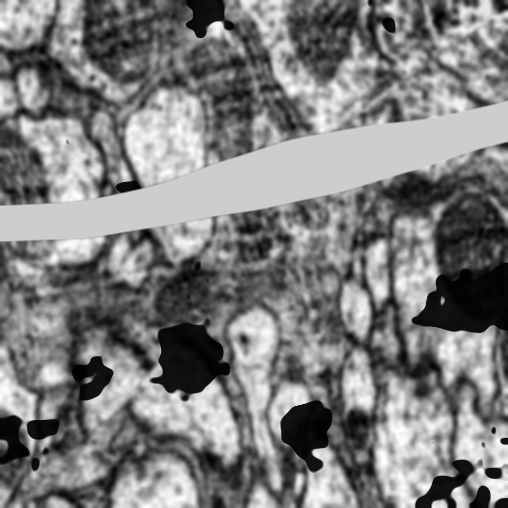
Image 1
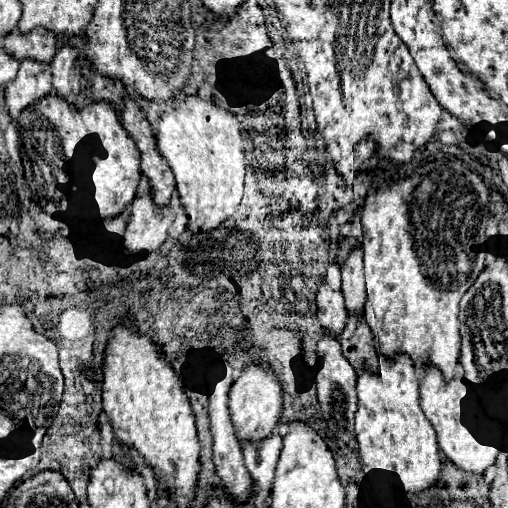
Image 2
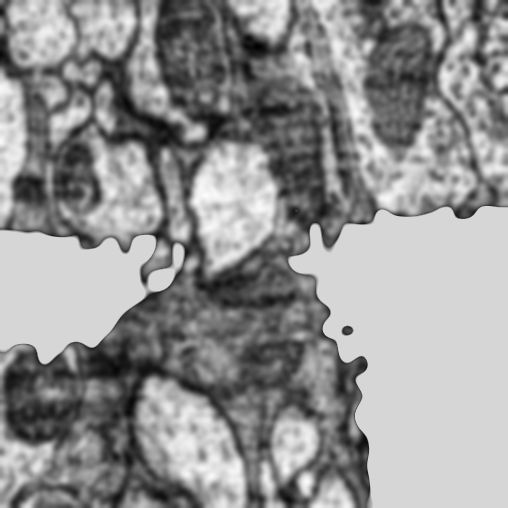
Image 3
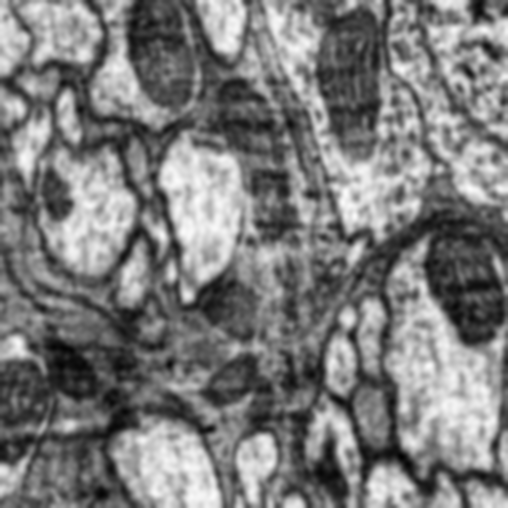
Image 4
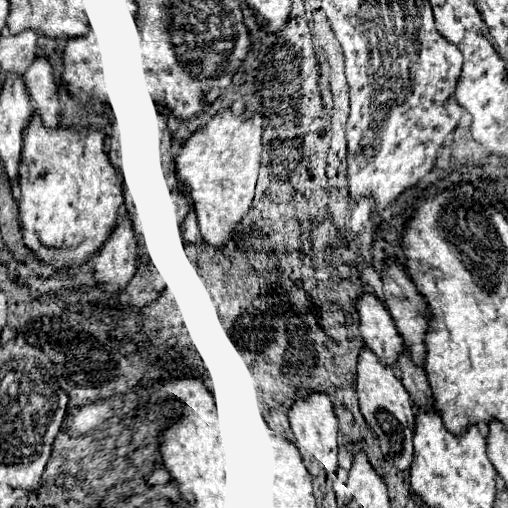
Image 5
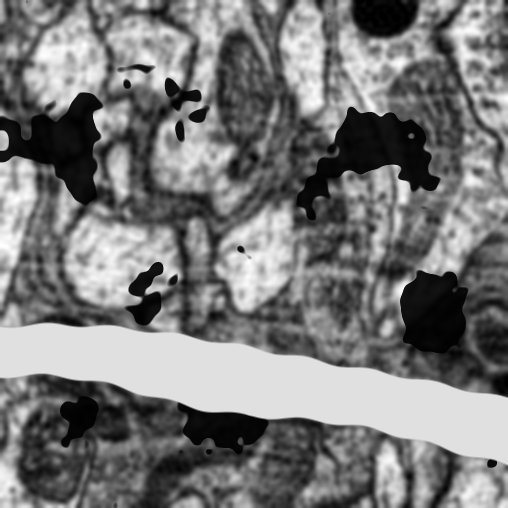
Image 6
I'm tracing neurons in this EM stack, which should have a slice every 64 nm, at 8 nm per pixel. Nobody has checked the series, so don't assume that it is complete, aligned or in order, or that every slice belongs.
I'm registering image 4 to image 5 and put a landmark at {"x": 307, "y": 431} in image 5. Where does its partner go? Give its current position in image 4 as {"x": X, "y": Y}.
{"x": 246, "y": 475}

